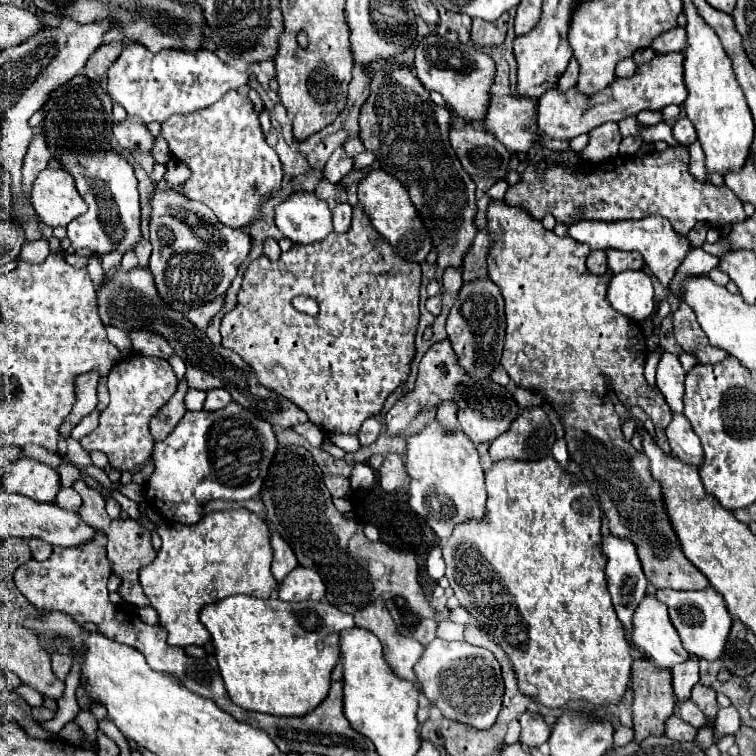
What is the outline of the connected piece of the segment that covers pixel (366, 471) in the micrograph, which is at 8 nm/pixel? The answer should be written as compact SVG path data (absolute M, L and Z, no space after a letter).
M365 463L356 464L349 478L351 487L353 489L368 488L373 485L374 479L374 470Z

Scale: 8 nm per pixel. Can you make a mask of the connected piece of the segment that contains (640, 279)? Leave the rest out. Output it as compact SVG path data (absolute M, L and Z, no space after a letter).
M627 270L621 274L613 274L607 298L619 314L637 322L645 320L655 306L653 284L643 270Z

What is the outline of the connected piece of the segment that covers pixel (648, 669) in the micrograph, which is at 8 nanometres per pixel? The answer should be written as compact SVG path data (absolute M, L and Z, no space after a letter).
M635 660L633 662L633 672L631 672L631 686L633 686L633 730L635 742L641 742L647 736L661 736L665 734L665 720L673 716L675 712L675 696L673 696L673 686L671 686L671 674L665 668L655 666L649 660Z

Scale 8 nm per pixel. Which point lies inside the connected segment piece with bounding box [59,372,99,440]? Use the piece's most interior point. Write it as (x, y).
(86, 400)

